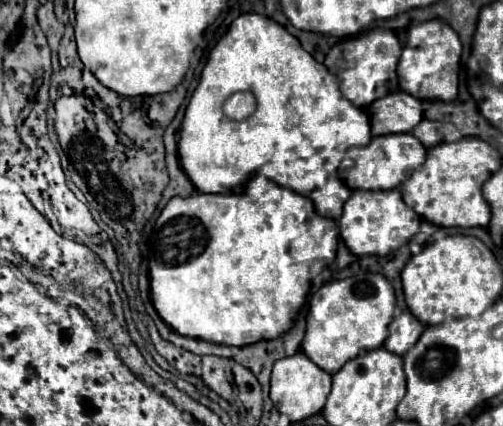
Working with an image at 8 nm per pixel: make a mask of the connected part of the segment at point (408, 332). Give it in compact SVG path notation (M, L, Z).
M401 311L397 317L393 317L389 337L385 339L383 347L395 355L405 355L417 343L423 329L423 323L417 321L409 311Z

